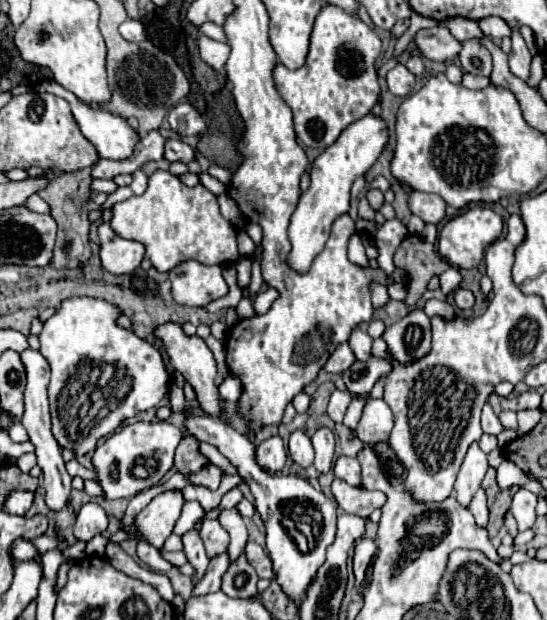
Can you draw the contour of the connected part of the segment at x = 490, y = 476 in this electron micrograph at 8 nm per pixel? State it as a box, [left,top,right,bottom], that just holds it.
[482,469,520,537]

